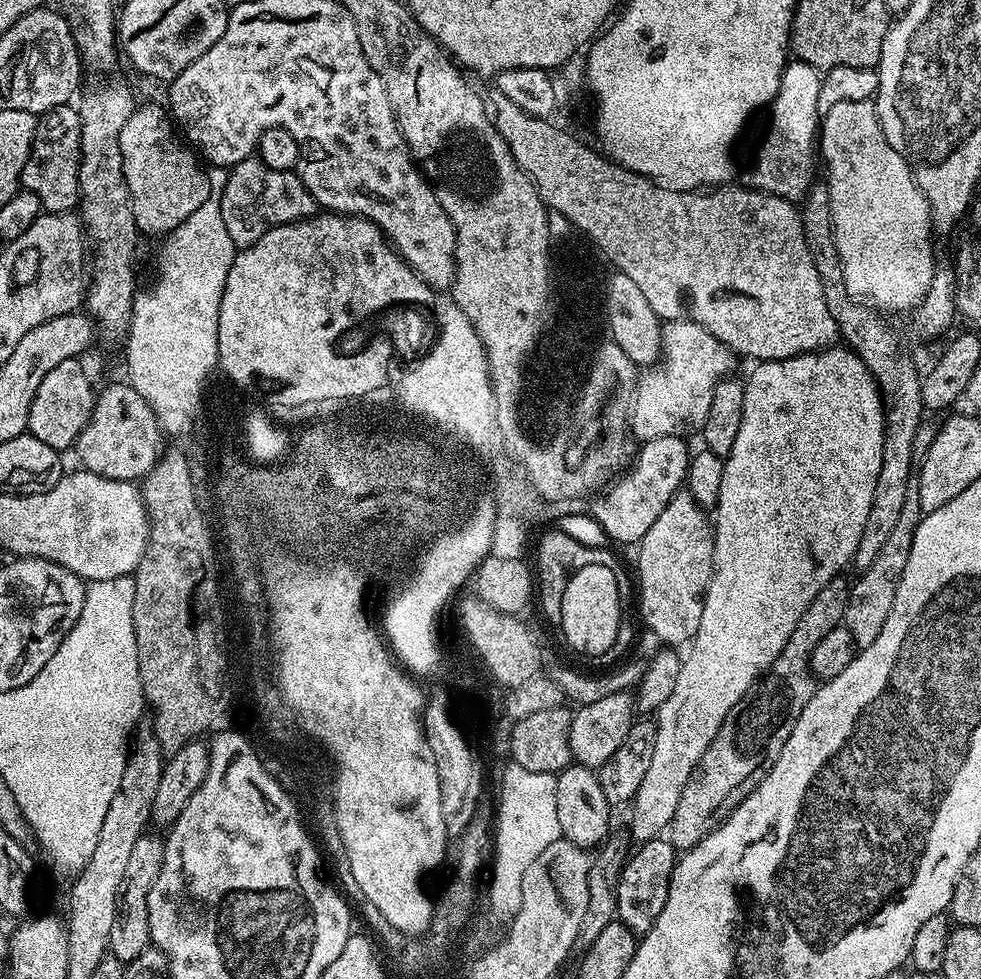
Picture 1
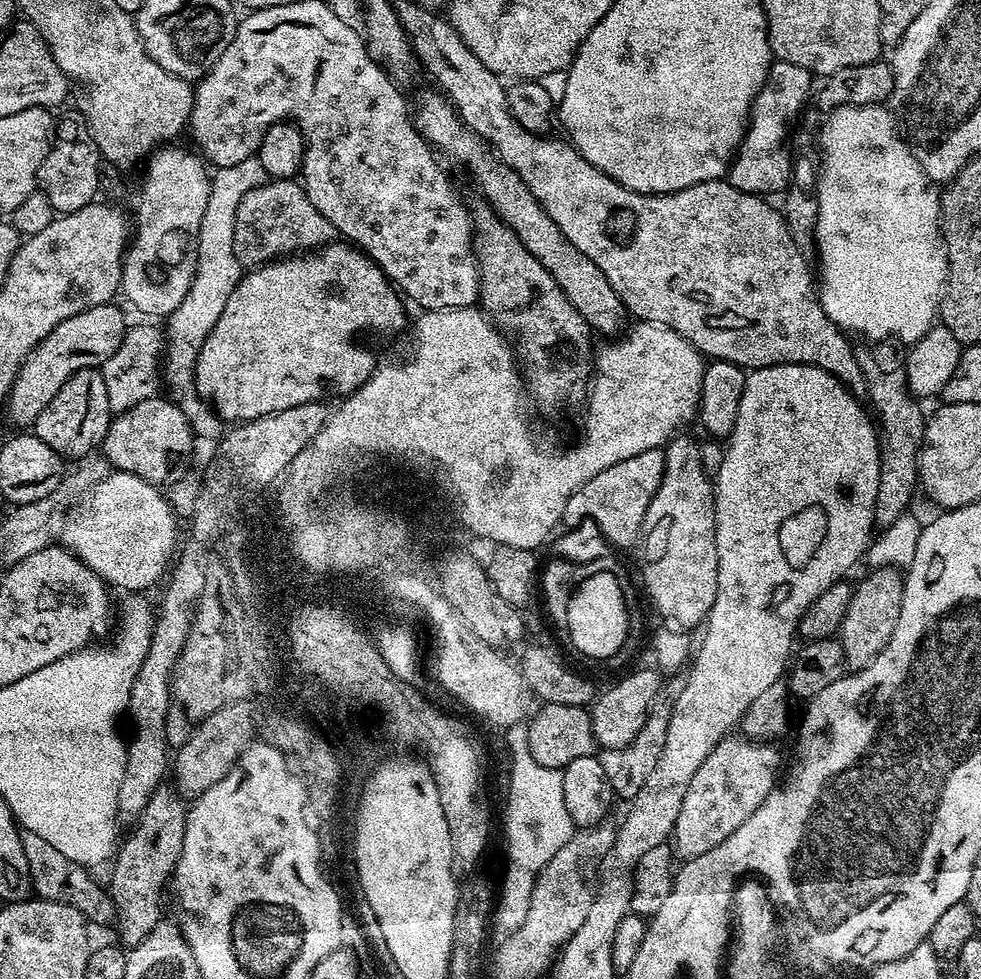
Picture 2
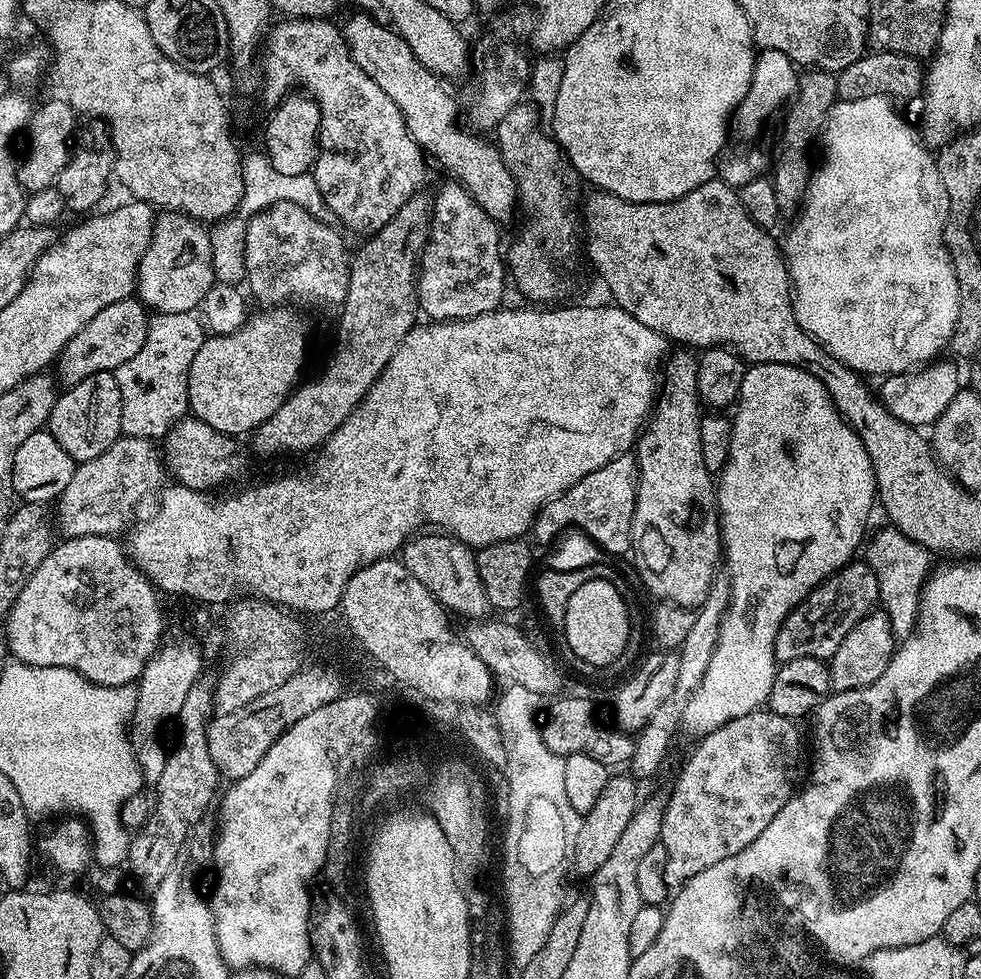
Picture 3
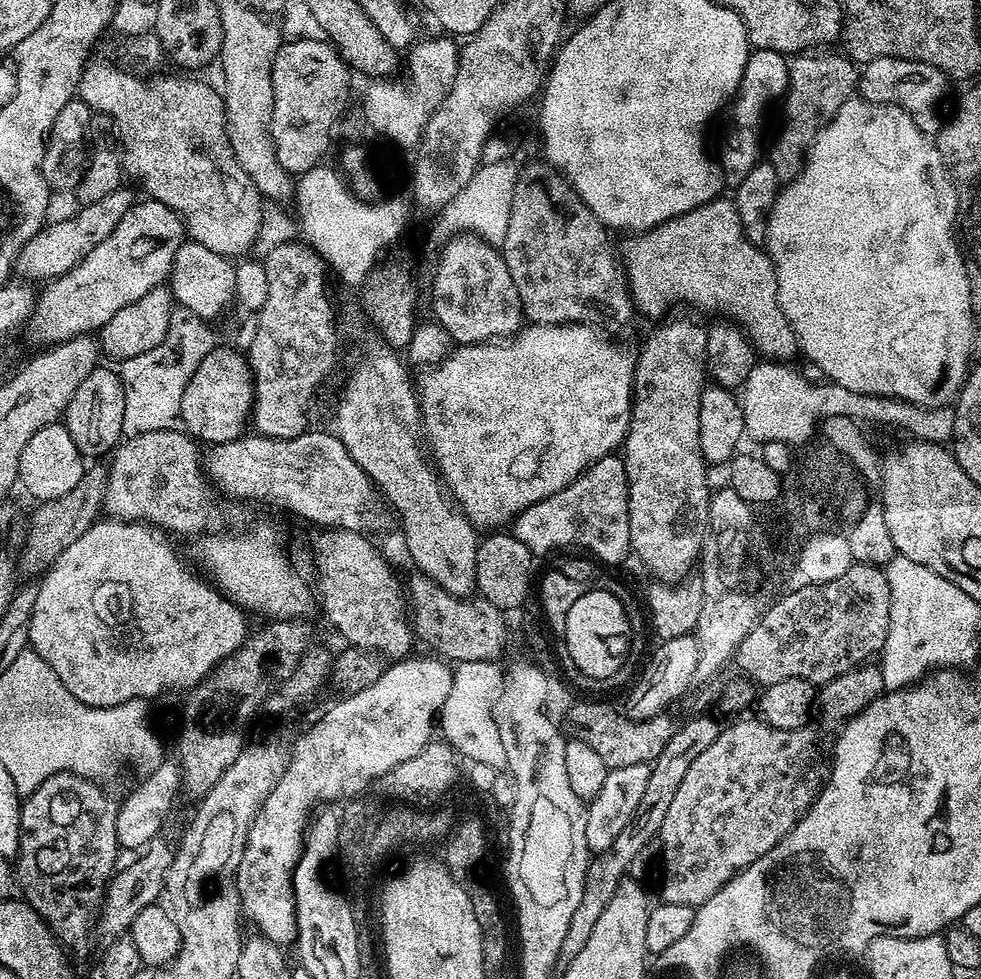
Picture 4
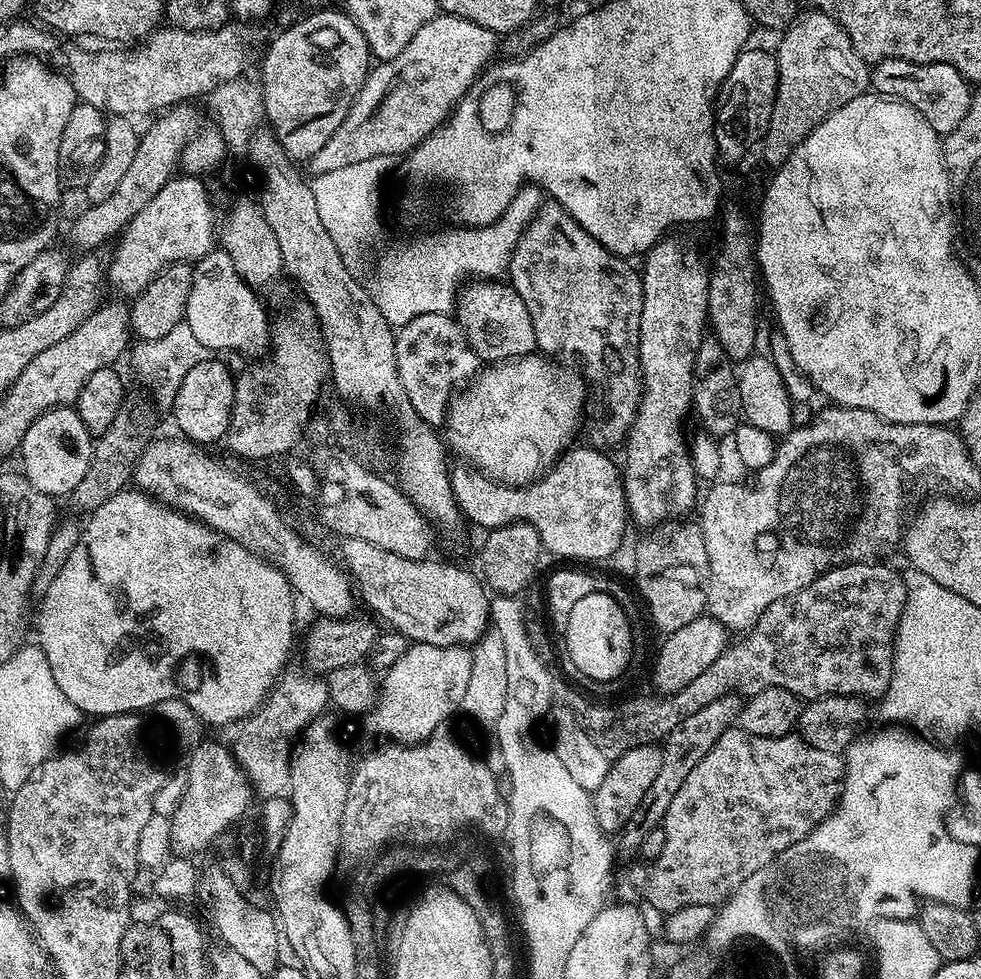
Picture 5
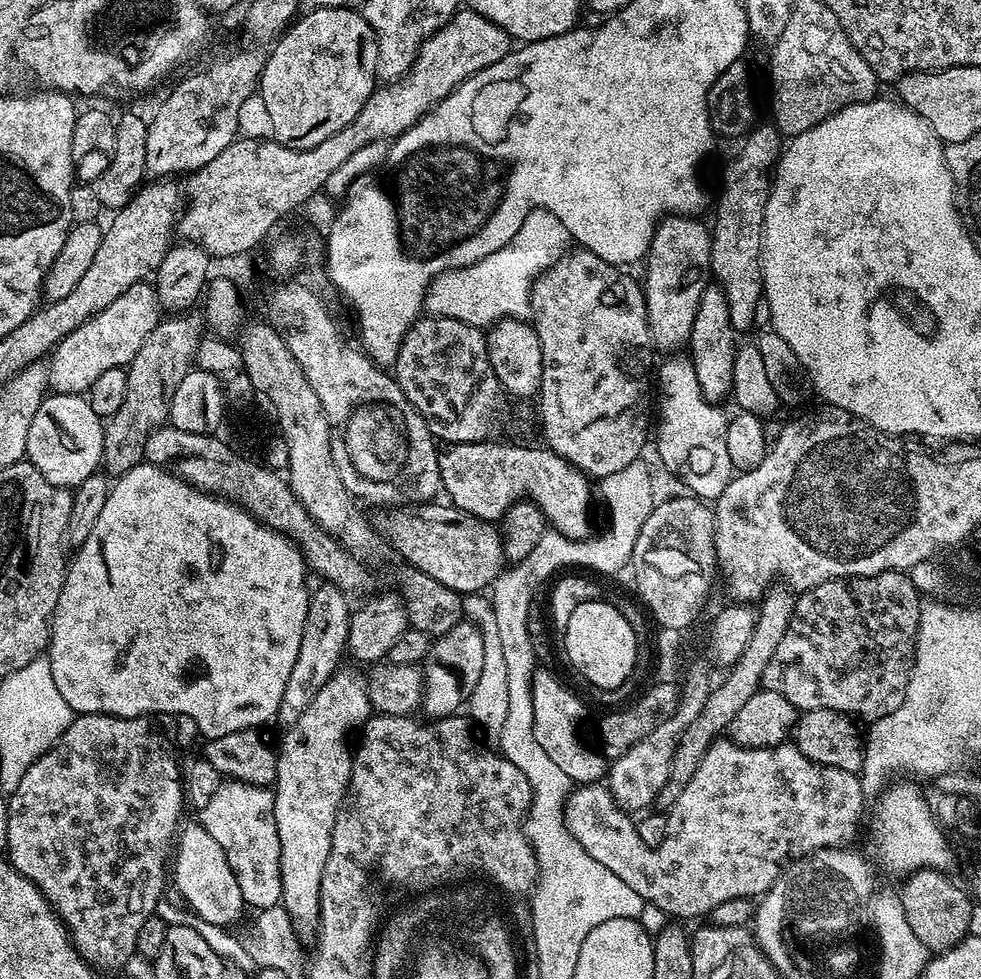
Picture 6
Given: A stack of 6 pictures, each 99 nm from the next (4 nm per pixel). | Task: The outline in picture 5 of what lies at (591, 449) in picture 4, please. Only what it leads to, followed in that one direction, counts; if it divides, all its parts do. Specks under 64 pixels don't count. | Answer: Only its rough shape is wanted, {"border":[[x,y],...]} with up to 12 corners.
{"border":[[547,355],[492,362],[442,436],[499,484],[533,484],[589,392]]}

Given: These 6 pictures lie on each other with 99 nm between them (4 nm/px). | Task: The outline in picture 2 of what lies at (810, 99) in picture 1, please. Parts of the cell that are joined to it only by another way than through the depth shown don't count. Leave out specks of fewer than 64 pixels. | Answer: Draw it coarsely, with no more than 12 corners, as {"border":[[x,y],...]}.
{"border":[[776,60],[726,179],[765,198],[792,180],[787,120],[813,73]]}

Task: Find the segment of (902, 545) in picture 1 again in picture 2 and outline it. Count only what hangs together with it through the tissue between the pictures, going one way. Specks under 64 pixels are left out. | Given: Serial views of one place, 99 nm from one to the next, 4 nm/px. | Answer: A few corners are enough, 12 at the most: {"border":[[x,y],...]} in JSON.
{"border":[[899,567],[873,568],[852,589],[838,639],[844,662],[870,666],[902,610]]}

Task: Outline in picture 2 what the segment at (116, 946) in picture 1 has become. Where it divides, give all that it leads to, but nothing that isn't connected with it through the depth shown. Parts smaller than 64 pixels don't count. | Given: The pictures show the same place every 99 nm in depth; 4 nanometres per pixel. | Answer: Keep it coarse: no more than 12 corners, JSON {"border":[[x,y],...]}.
{"border":[[154,790],[106,887],[131,950],[160,924],[188,808]]}

